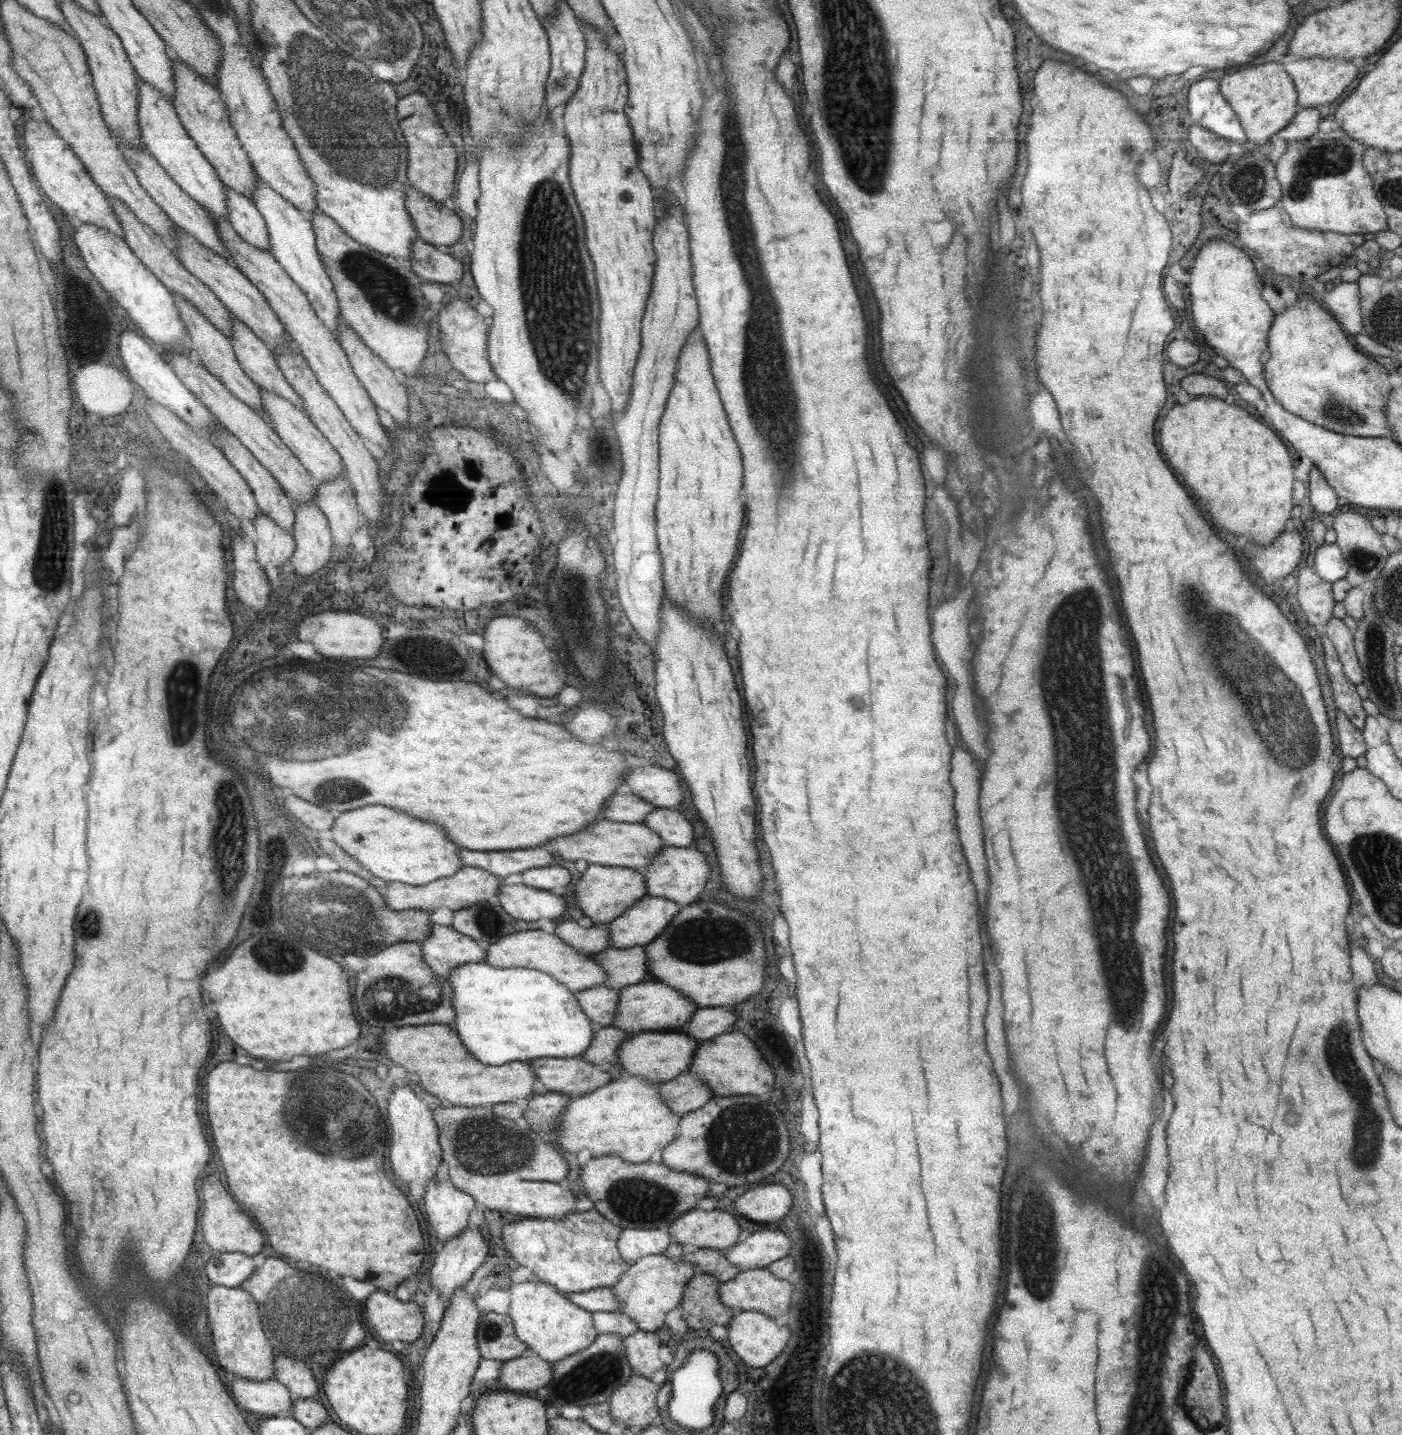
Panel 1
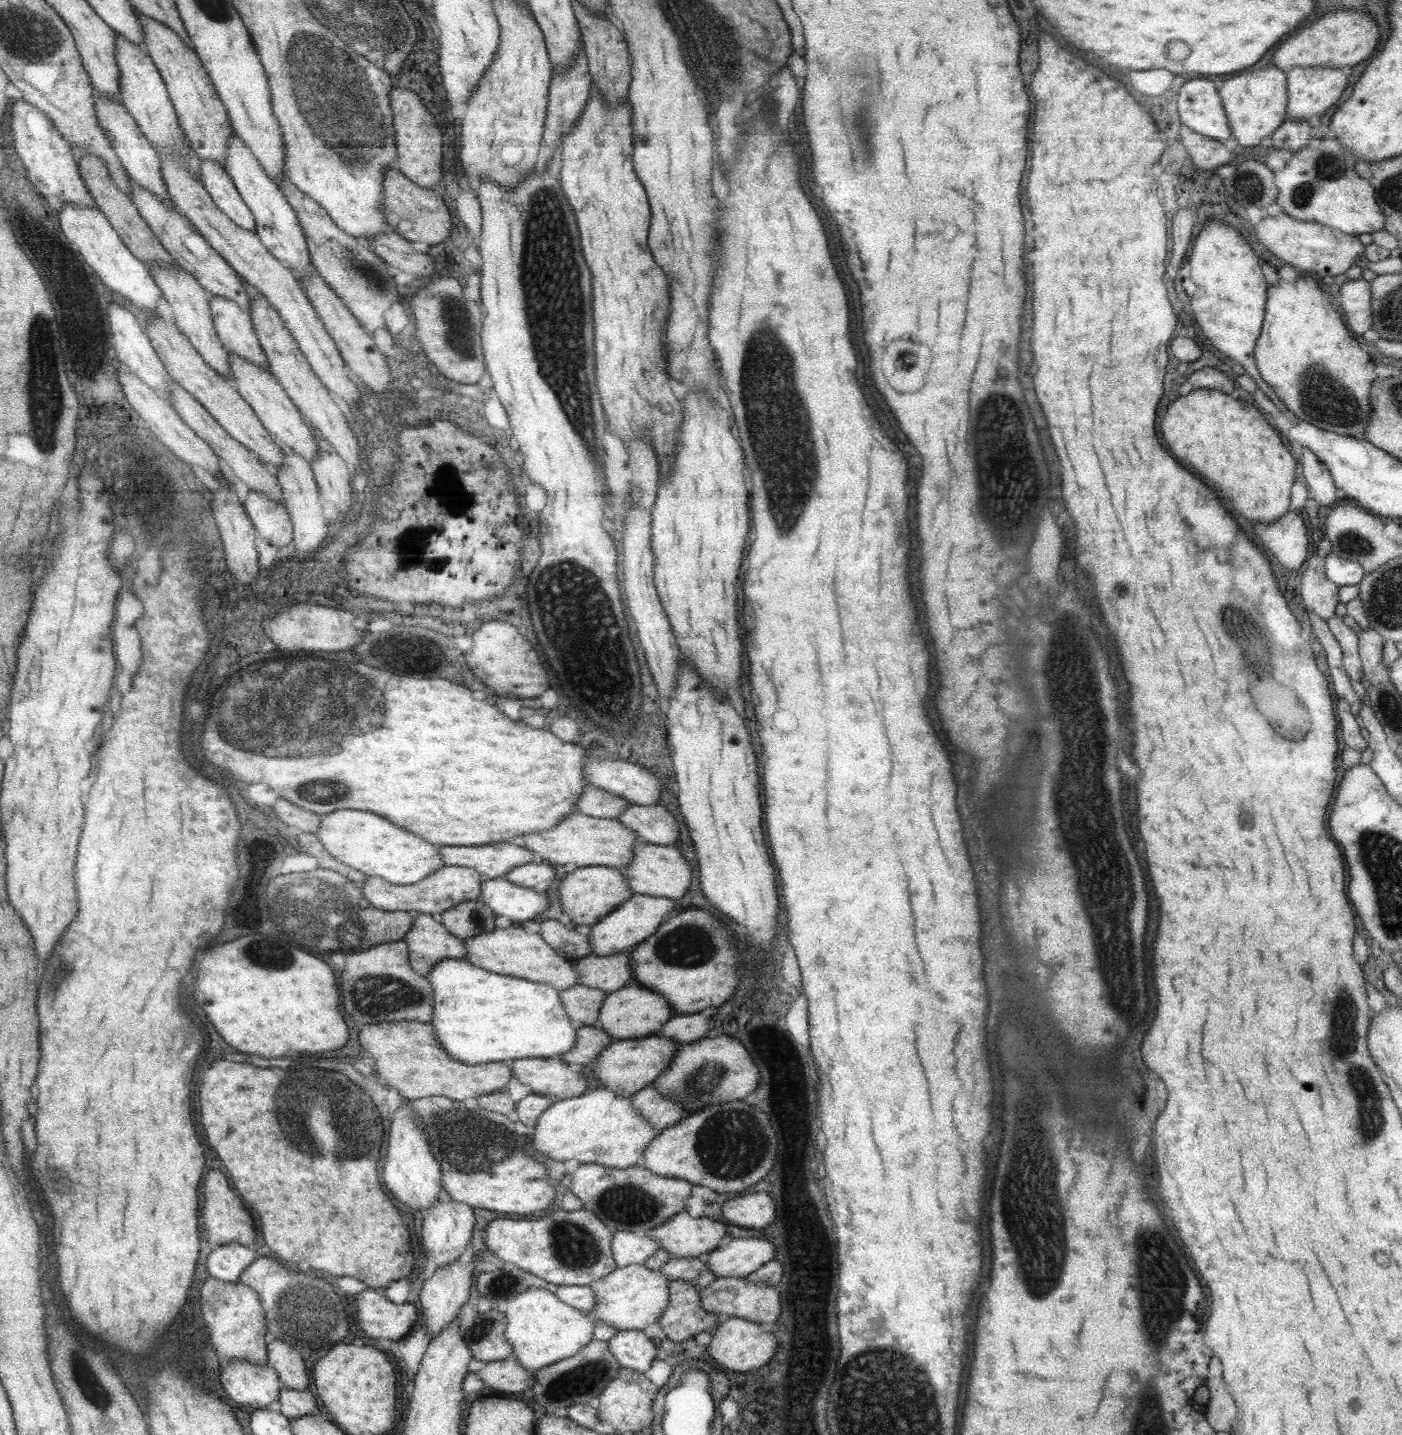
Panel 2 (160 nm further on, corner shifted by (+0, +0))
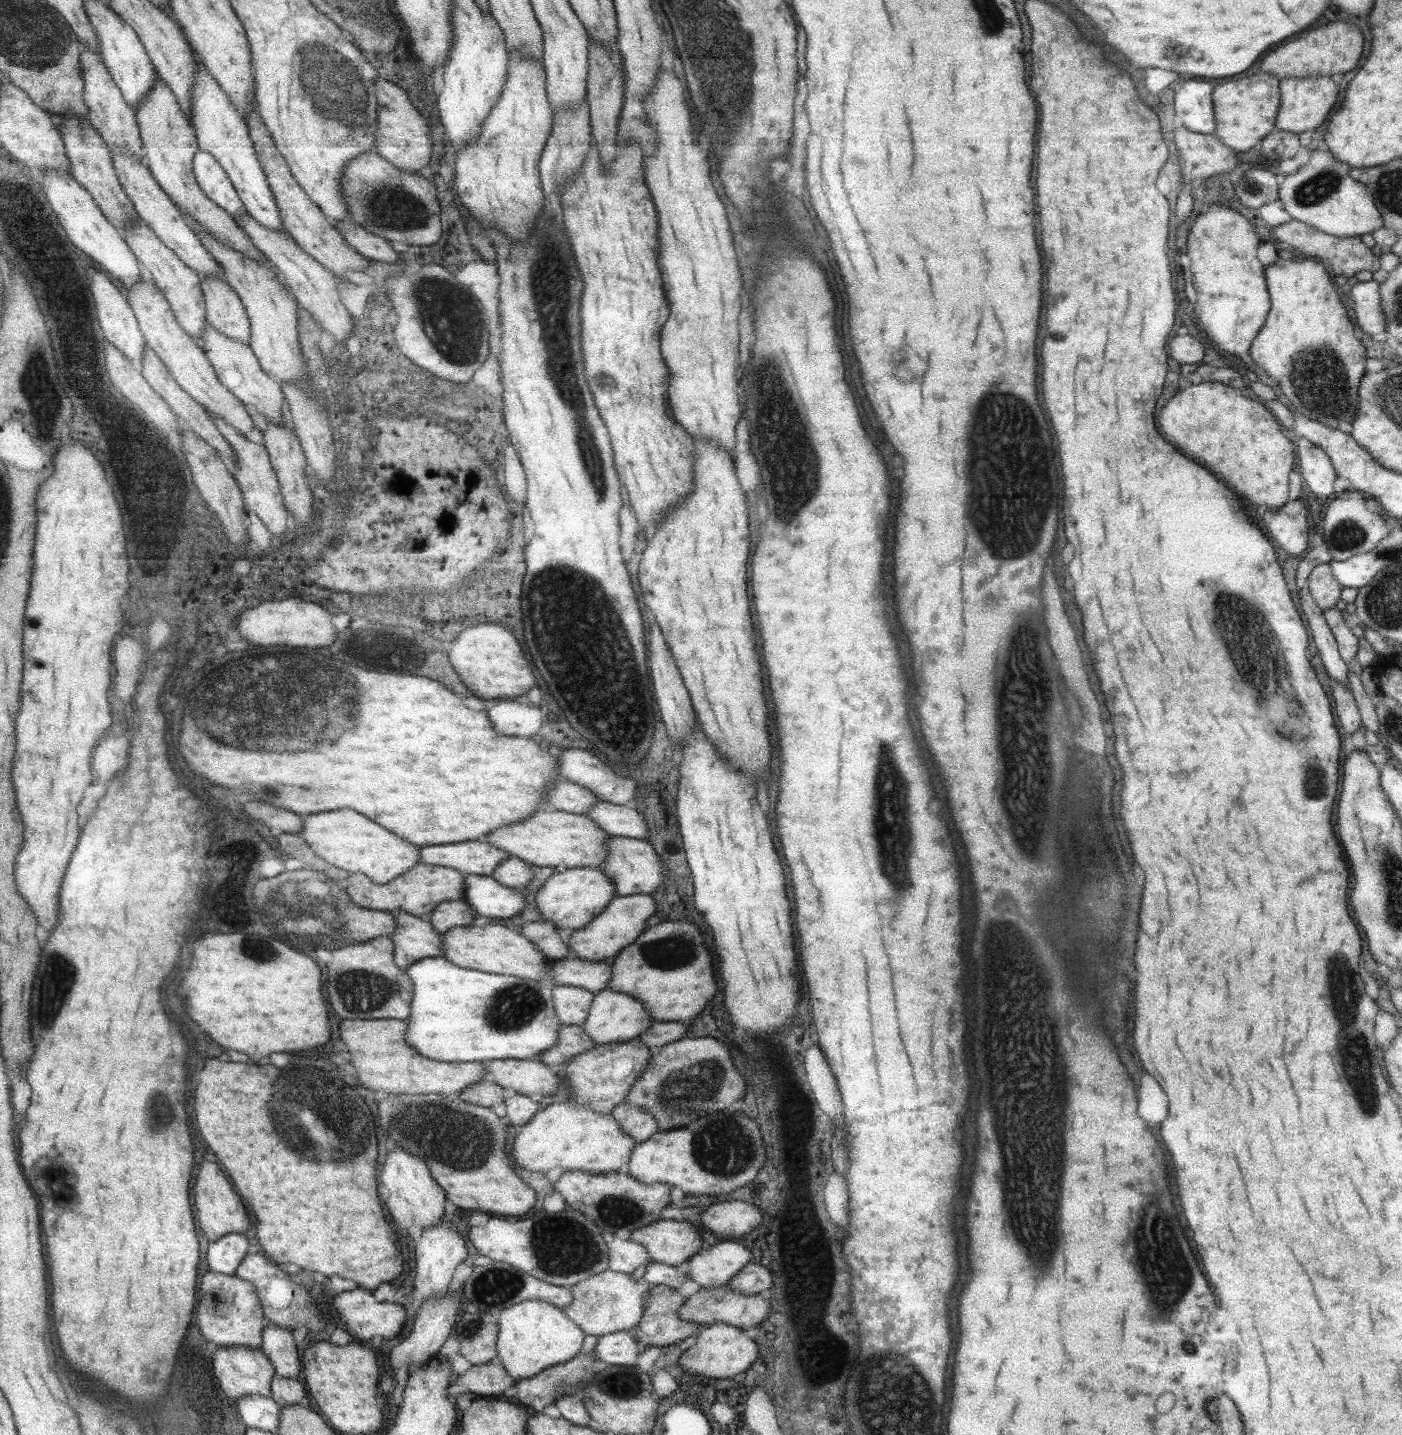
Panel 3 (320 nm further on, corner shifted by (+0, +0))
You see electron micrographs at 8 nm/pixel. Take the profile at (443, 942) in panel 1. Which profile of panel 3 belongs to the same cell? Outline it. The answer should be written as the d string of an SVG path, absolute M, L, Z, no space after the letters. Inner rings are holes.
M405 911L394 913L395 928L389 935L393 943L392 959L401 970L423 957L442 956L440 933L432 929L426 917Z

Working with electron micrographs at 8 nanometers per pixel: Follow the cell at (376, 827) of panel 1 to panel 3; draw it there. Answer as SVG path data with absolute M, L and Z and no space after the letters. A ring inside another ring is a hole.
M335 810L319 812L303 818L298 836L309 844L310 852L348 873L361 873L375 884L385 884L410 869L419 862L418 846L399 839L386 828L375 824L373 820L353 812L353 810Z

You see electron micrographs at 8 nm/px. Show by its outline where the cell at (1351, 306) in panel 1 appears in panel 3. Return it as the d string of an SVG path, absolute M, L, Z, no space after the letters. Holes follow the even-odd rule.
M1373 280L1357 281L1348 292L1353 302L1355 324L1365 334L1377 334L1386 330L1386 320L1379 294L1380 283Z

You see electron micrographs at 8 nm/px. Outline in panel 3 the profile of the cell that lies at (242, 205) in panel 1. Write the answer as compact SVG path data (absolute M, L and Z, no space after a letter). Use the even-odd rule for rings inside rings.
M201 149L195 151L193 169L198 187L214 201L215 205L221 209L226 209L227 214L233 219L247 214L236 190L229 182L226 171L211 156L210 152Z

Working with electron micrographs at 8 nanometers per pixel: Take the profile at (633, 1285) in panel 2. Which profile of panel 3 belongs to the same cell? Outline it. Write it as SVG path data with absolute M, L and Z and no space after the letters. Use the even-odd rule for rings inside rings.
M607 1268L567 1288L572 1299L566 1308L562 1308L563 1314L586 1335L600 1337L617 1331L632 1331L642 1317L642 1302L649 1288L650 1284L642 1278L634 1280L629 1274L613 1272Z

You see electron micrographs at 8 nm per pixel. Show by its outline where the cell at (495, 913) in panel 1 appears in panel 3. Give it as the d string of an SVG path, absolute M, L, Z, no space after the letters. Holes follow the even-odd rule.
M463 900L441 901L428 916L432 929L439 933L456 926L469 926L473 920L470 906Z

